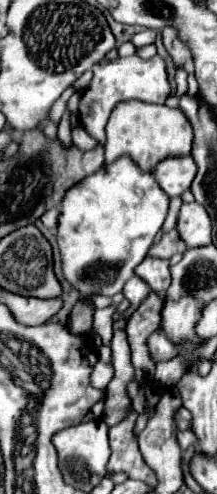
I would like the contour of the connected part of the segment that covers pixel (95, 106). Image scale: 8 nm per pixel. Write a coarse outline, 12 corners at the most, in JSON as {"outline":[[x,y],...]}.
{"outline":[[118,58],[92,68],[80,124],[106,142],[118,102],[164,104],[166,60]]}

